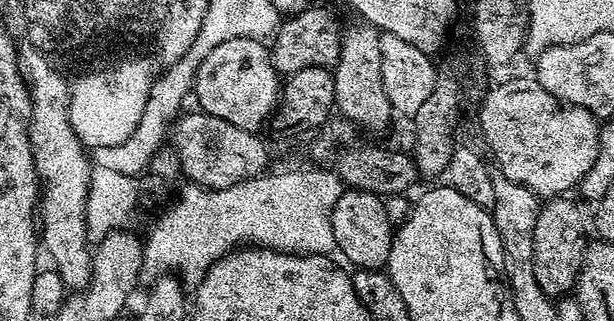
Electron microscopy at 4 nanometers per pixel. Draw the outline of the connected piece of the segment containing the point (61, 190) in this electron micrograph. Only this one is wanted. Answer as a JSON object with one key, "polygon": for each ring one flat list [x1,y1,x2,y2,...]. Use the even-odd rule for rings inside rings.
{"polygon":[[27,42,19,50,19,68,23,72,23,77,27,79,27,86,31,90,31,105,33,114,31,115,31,149,35,159,35,172,39,175,42,191,47,192,47,205,41,208,41,244,51,255,53,268,59,273,61,282,67,290,78,290,89,282,91,277,91,254,92,249,87,248,89,237,87,234,87,187,91,185,91,169,93,167,92,157,88,149,83,147,83,143,77,138,73,126,69,122,67,107,71,90,68,77,63,77,53,65,48,57,34,48]]}

